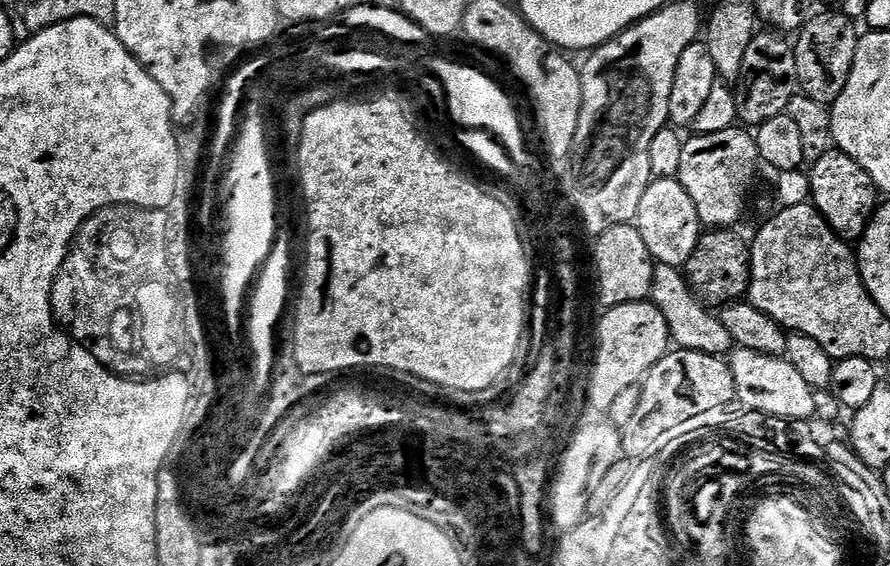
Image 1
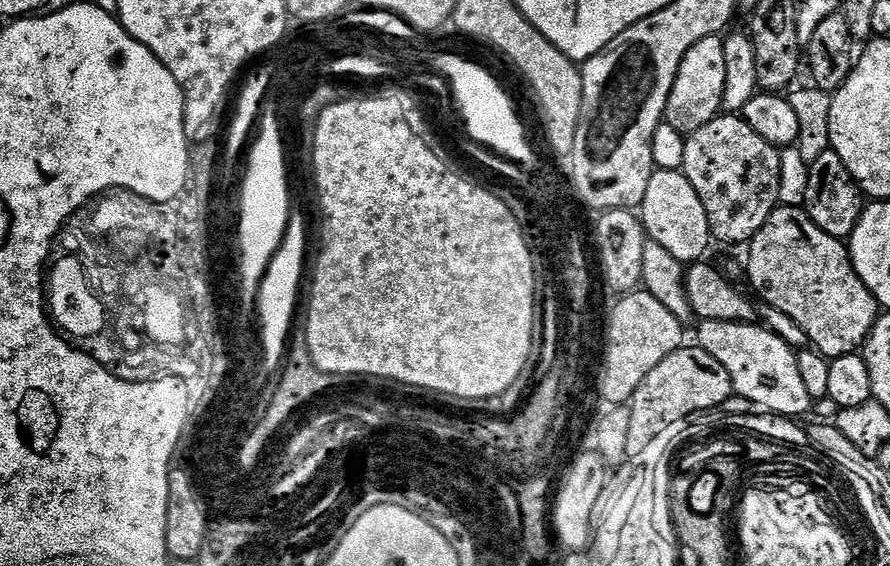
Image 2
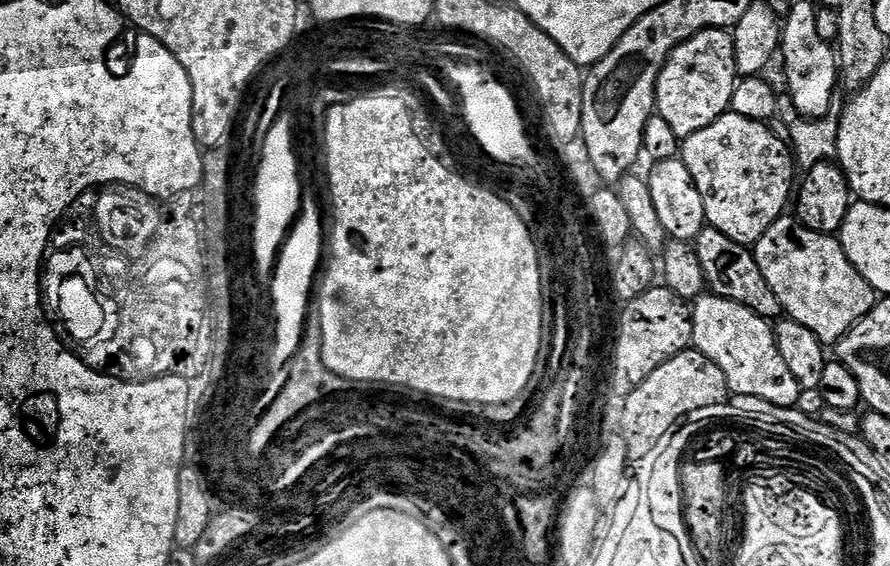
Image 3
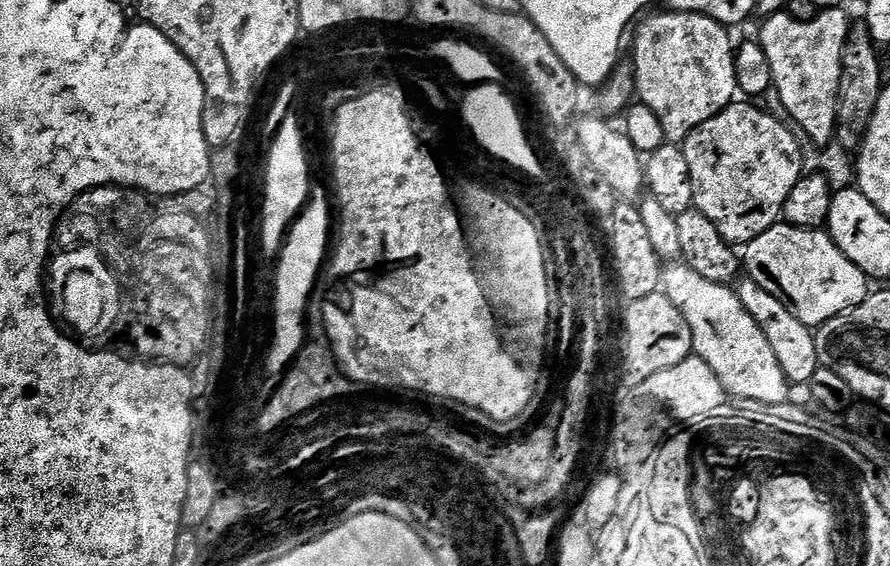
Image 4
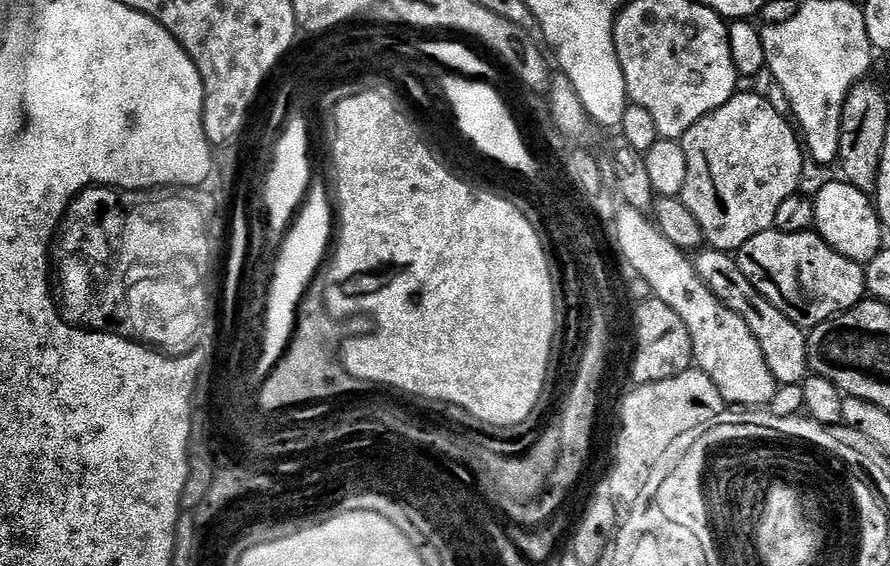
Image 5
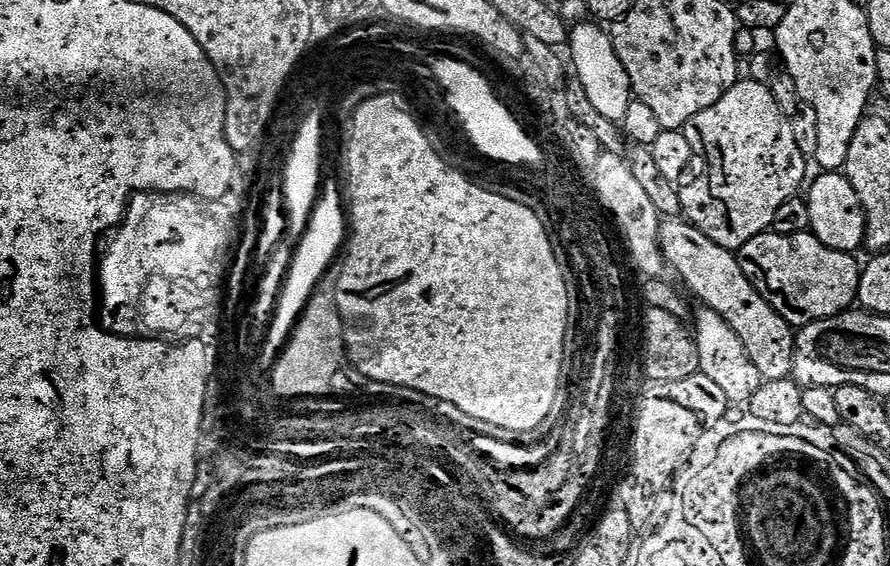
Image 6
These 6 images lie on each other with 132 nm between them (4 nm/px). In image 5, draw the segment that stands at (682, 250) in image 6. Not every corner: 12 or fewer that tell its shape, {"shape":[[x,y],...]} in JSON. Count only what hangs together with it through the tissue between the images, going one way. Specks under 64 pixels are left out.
{"shape":[[703,249],[696,272],[763,347],[779,385],[810,372],[807,333],[733,255]]}

